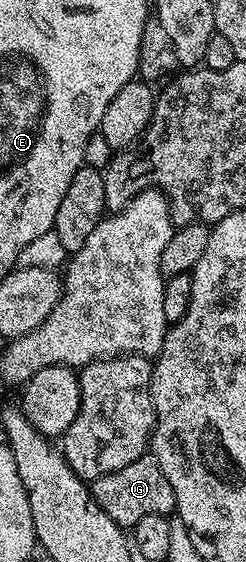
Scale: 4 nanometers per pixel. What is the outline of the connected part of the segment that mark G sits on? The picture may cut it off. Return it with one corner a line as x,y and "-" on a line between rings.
148,454
130,462
130,466
122,466
122,470
114,470
114,474
91,481
90,491
97,506
106,514
110,514
115,524
125,530
135,528
138,522
142,522
142,518
150,514
171,517
176,511
174,490
170,490
166,474
162,474
162,470

